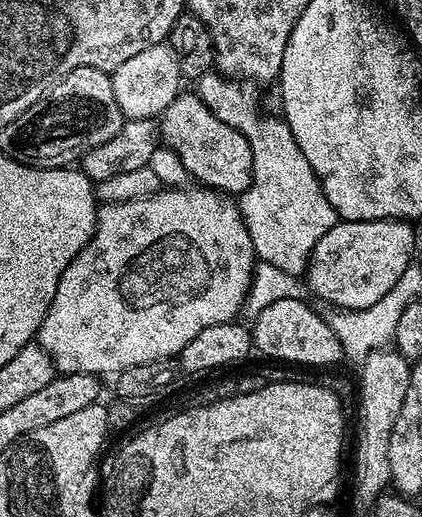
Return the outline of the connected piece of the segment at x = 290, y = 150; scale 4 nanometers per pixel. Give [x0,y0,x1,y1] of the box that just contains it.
[197,72,337,275]

